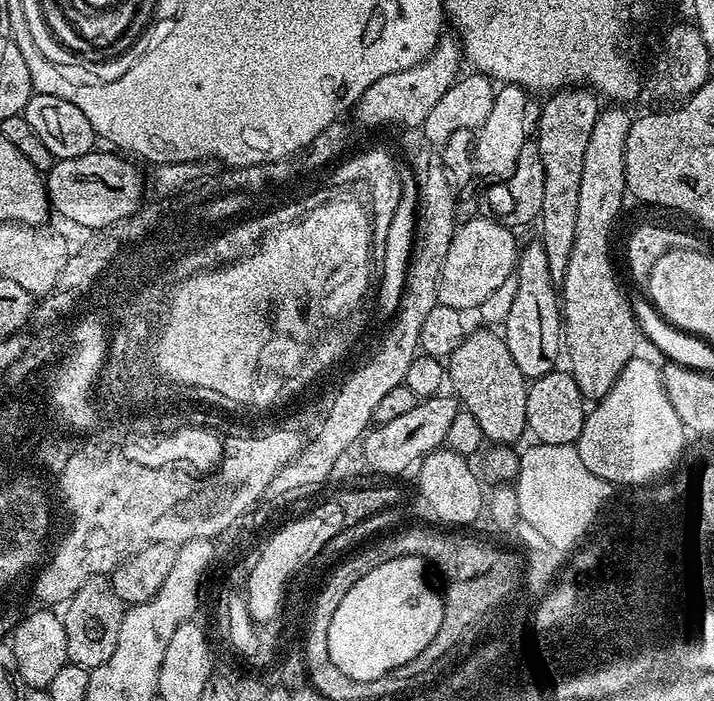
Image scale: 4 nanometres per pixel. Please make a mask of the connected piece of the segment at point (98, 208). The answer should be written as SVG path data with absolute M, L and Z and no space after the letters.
M93 150L78 158L57 160L56 165L48 171L46 174L48 202L56 216L65 215L85 226L102 228L134 215L145 203L145 174L143 176L131 164L133 163L131 159L112 150L100 151Z

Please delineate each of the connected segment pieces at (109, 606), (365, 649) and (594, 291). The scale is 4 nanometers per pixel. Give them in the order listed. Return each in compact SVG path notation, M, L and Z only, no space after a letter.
M95 576L86 582L86 586L74 594L62 612L69 661L89 670L102 666L102 662L106 662L106 658L110 658L118 646L118 630L122 630L125 611L126 605L118 598L118 594L114 594L111 579Z
M422 555L395 558L376 566L354 583L330 620L330 658L334 658L334 666L338 666L342 674L350 674L350 678L362 682L383 681L387 675L407 669L409 662L434 642L434 634L438 634L438 626L442 626L444 602L441 593L428 585L427 571Z
M608 106L601 111L600 116L596 119L596 125L594 130L590 134L590 146L586 148L586 162L582 166L582 190L579 191L578 196L578 230L576 231L576 241L572 247L572 251L568 253L566 257L566 263L568 263L568 269L564 272L564 280L562 276L562 340L566 345L566 360L570 365L570 371L574 382L578 382L578 390L582 390L582 394L592 402L599 402L605 395L611 390L615 384L615 380L622 374L623 368L628 362L637 355L636 350L636 336L638 340L638 329L636 326L636 318L632 315L632 301L624 292L620 289L620 284L616 281L616 272L612 269L612 227L616 224L616 219L620 216L620 207L624 204L624 196L626 197L626 189L628 183L626 182L626 174L624 173L624 155L626 154L626 138L628 137L628 131L632 129L633 117L627 116L623 112L623 107L620 106Z

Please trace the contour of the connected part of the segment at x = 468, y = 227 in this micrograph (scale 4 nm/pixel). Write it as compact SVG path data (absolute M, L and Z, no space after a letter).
M484 214L466 220L457 227L446 266L442 266L440 303L461 310L479 309L490 294L494 294L507 280L513 279L518 263L518 246L513 229L501 224L499 219L487 220Z

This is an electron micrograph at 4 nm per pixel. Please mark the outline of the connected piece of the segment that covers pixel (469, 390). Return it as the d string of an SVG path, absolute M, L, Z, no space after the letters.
M496 330L484 331L488 332L469 331L462 346L447 357L446 376L463 411L478 418L485 441L496 446L512 446L520 435L525 435L528 426L526 394L529 381L522 370L518 370L503 335Z

